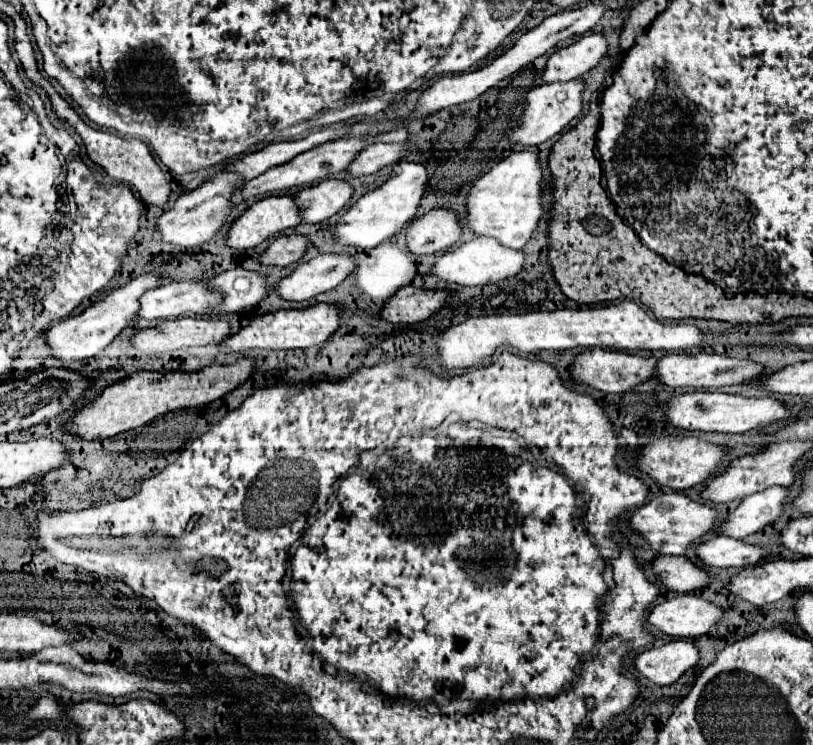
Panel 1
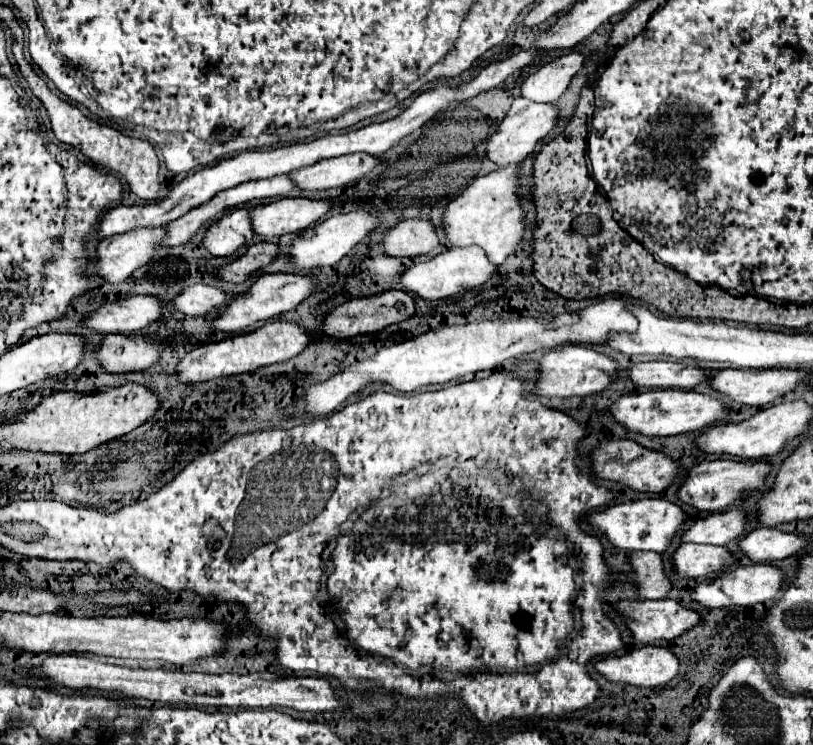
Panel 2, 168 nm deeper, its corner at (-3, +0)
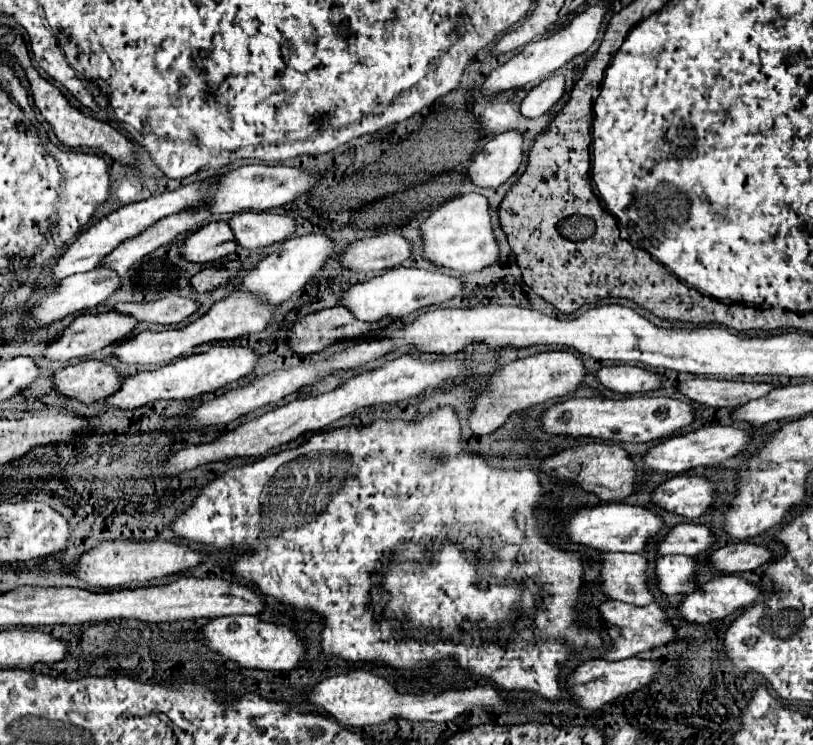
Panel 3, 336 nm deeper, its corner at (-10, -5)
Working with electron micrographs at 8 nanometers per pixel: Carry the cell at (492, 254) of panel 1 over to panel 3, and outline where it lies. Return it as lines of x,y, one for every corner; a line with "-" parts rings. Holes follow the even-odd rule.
397,266
393,270
387,270
383,276
371,278
369,282
355,284
349,288
349,292
343,296
341,304
347,306
355,318
363,322
377,322
385,316
407,316
413,310
421,310
433,304
447,302
455,296
461,296
463,280
459,276
449,276
443,272
433,272
427,268
405,268

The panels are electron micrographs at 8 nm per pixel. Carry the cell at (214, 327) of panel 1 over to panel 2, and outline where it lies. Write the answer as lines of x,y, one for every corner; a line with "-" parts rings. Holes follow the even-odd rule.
106,335
96,347
96,359
108,373
144,371
160,357
162,345
142,335

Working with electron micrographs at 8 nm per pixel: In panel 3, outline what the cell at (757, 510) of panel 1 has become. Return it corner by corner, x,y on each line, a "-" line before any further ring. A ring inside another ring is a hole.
677,524
669,530
669,534
659,542
659,556
665,554
687,554
697,556
709,550
717,542
713,530
707,524

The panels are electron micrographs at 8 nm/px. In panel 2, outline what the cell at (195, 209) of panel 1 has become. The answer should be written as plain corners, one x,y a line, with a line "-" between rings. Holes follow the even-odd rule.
140,227
138,231
100,241
96,249
96,275
108,283
122,283
140,265
148,263
158,249
162,249
160,241
164,235
162,227

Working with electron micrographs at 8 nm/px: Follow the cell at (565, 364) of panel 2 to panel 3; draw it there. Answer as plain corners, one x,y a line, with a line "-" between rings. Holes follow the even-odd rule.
551,350
543,354
535,354
529,358
519,358
511,364
505,364
499,374
493,376
489,382
489,392
477,400
475,412
469,418
469,426
477,436
491,434
497,430
511,412
527,410
535,404
543,404
549,400
561,400
569,394
573,394
579,384
583,384
583,378
587,376
587,368
581,358
577,358
569,350

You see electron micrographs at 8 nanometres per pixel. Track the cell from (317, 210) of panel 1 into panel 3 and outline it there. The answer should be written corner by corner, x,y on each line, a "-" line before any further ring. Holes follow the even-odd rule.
241,212
229,220
235,240
243,248
271,246
295,234
297,222
287,214
275,212

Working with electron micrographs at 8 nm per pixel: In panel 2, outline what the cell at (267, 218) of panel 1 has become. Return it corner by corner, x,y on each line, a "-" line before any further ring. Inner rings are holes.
236,209
216,223
212,223
204,233
204,247
214,257
228,257
242,245
250,243
254,233
250,231
250,209

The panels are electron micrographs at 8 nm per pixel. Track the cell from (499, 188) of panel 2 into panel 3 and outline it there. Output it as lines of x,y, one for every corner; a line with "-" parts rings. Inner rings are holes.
465,194
445,202
421,224
421,230
425,240
425,258
439,266
453,268
459,274
479,272
501,260
501,248
491,226
491,206
481,194

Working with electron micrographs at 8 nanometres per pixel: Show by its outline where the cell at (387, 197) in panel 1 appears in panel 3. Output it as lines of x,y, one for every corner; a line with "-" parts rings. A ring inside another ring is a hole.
321,232
285,240
283,244
279,244
279,248
275,252
271,252
265,260
261,260
255,266
255,270
251,270
243,278
241,290
265,294
271,304
281,304
287,298
291,298
297,290
301,290
319,270
323,270
323,266
329,262
329,258
335,258
337,254
339,254
339,250
335,250
335,240

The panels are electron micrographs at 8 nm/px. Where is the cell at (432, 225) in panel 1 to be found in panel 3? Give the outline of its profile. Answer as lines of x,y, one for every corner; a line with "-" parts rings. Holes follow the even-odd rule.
397,232
363,238
341,254
341,264
351,270
373,272
401,266
411,258
411,244

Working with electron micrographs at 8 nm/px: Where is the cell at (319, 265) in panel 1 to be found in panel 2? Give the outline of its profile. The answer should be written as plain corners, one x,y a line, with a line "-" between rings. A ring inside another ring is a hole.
294,273
260,275
246,293
236,295
232,299
232,303
228,303
224,307
224,311
220,311
220,315
212,321
212,329
222,331
222,333
240,333
254,321
266,321
266,319
278,317
278,315
294,309
298,303
302,303
306,297
312,295
312,289
314,289
312,281
314,281
314,277
302,277
302,275
294,275

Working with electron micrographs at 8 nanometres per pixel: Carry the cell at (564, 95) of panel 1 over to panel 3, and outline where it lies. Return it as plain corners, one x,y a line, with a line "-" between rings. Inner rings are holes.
509,130
493,136
469,166
469,178
481,188
497,188
505,184
521,166
525,134

